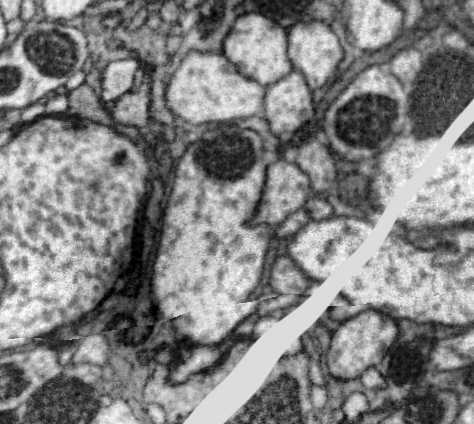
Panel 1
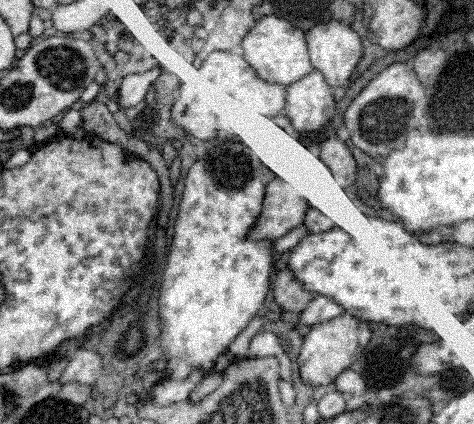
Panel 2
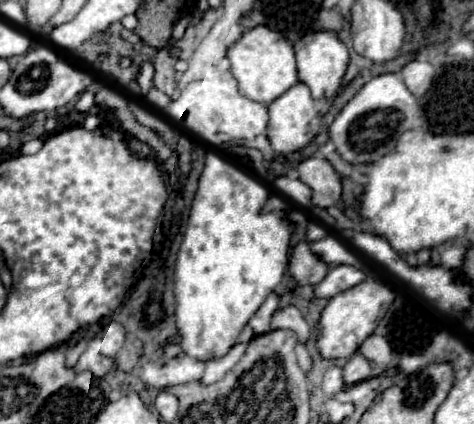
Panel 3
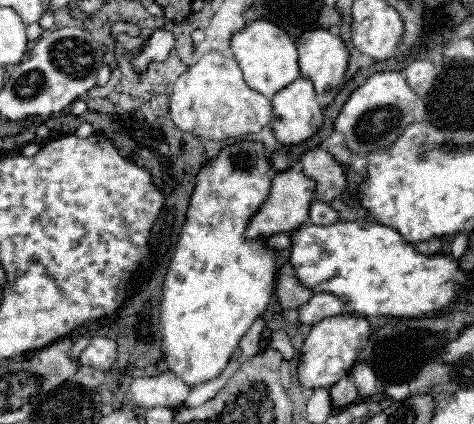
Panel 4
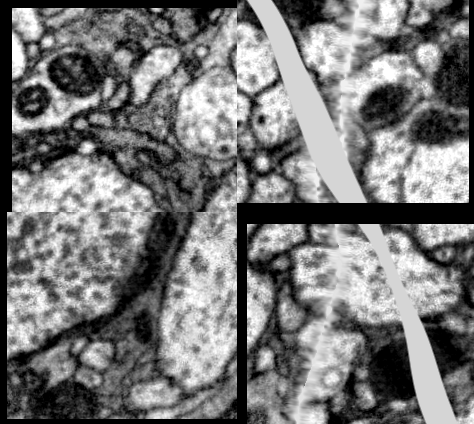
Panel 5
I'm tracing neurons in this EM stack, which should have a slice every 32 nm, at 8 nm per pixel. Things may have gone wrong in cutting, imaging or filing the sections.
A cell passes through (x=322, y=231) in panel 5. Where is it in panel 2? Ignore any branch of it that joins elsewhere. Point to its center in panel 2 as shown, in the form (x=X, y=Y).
(x=315, y=221)

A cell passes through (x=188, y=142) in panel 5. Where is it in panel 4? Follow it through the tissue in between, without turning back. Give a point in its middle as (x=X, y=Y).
(x=210, y=101)

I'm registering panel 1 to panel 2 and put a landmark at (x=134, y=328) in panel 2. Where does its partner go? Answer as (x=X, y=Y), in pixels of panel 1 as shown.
(x=125, y=315)

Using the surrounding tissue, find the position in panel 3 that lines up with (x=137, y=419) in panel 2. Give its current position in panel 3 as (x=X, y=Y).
(x=156, y=394)

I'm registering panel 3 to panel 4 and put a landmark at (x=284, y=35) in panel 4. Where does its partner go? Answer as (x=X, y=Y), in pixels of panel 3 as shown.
(x=279, y=41)

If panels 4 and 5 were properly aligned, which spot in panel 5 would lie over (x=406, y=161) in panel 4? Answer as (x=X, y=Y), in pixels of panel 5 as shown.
(x=415, y=139)

